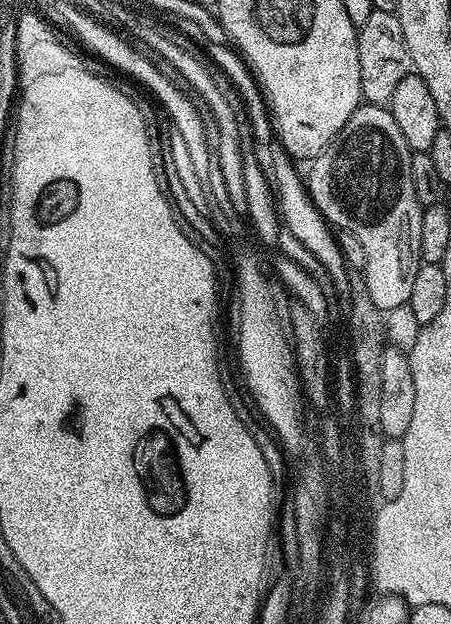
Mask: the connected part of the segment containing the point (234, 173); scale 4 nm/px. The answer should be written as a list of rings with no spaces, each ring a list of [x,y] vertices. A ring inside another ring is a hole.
[[[143,26],[137,30],[137,36],[144,47],[159,50],[159,54],[163,54],[163,58],[167,58],[167,62],[172,62],[188,78],[191,86],[195,86],[195,90],[199,90],[199,94],[203,94],[203,98],[207,98],[207,106],[211,106],[211,110],[215,114],[215,122],[219,122],[219,170],[223,170],[223,186],[227,186],[229,201],[237,214],[241,218],[248,217],[247,186],[243,186],[243,158],[239,146],[239,125],[235,114],[231,114],[231,106],[227,106],[227,98],[223,98],[223,94],[219,94],[215,82],[211,82],[211,78],[203,71],[203,66],[199,66],[199,62],[195,62],[195,58],[191,58],[191,54],[187,54],[187,50],[179,50],[177,41],[172,35],[166,34],[164,31],[156,32],[153,28]]]

